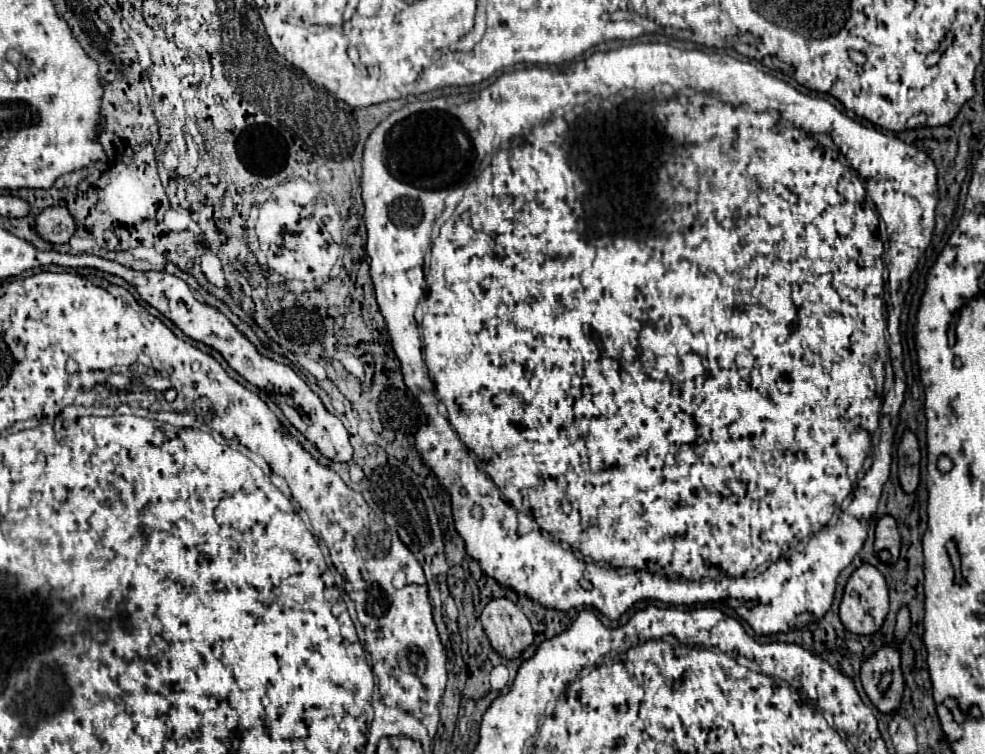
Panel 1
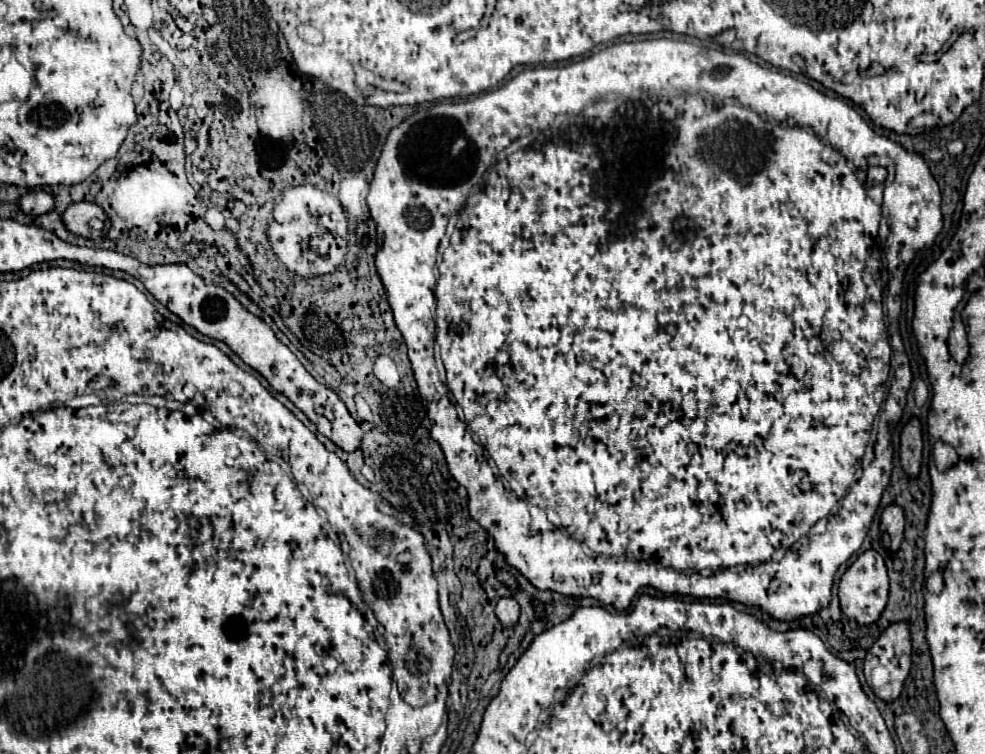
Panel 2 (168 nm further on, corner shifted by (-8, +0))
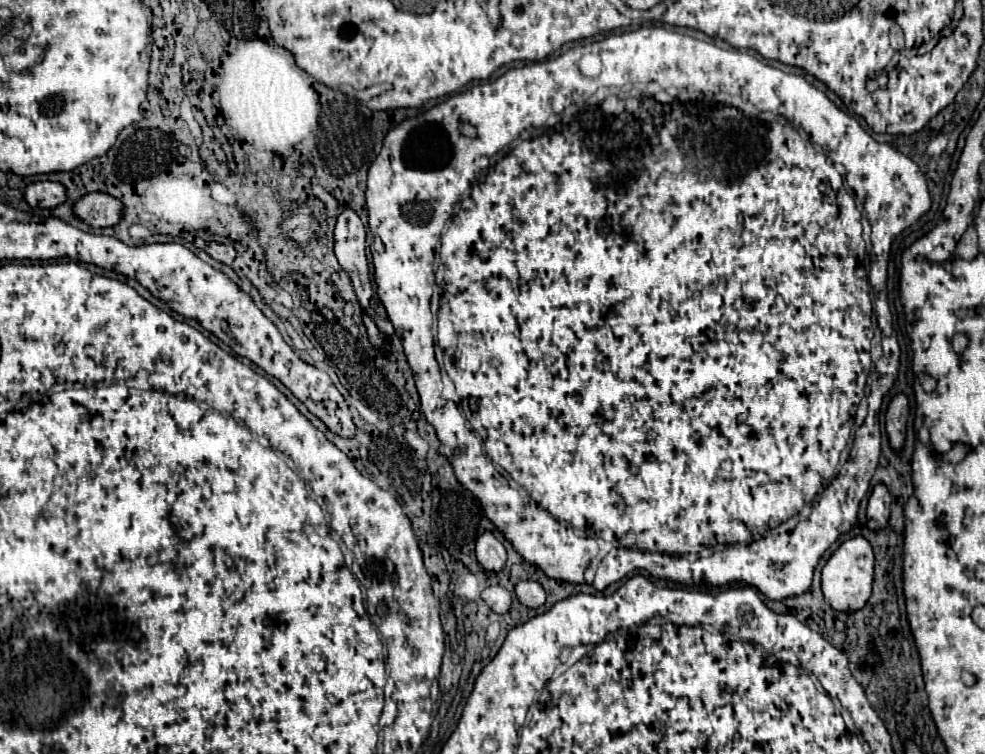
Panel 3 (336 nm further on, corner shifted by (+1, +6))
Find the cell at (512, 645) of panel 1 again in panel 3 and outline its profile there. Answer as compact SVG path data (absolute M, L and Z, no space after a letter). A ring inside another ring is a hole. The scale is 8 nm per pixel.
M490 585L482 591L482 599L488 603L488 607L500 615L508 613L512 605L512 593L502 585Z

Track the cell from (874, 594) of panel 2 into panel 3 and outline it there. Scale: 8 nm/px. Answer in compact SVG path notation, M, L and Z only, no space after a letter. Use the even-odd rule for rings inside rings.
M860 535L842 541L822 569L824 599L836 611L846 611L846 613L858 611L864 607L864 603L872 593L872 579L874 579L874 553L870 543Z

